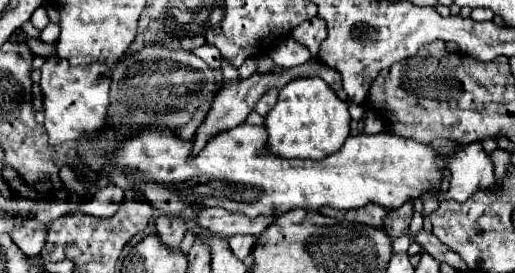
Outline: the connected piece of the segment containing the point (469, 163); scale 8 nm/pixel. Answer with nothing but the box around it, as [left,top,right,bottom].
[442,143,498,201]

